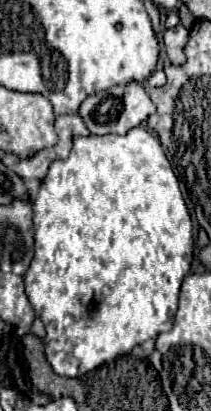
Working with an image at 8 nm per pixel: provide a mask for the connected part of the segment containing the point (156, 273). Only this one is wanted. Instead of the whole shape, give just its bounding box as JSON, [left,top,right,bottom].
[25,126,193,378]

